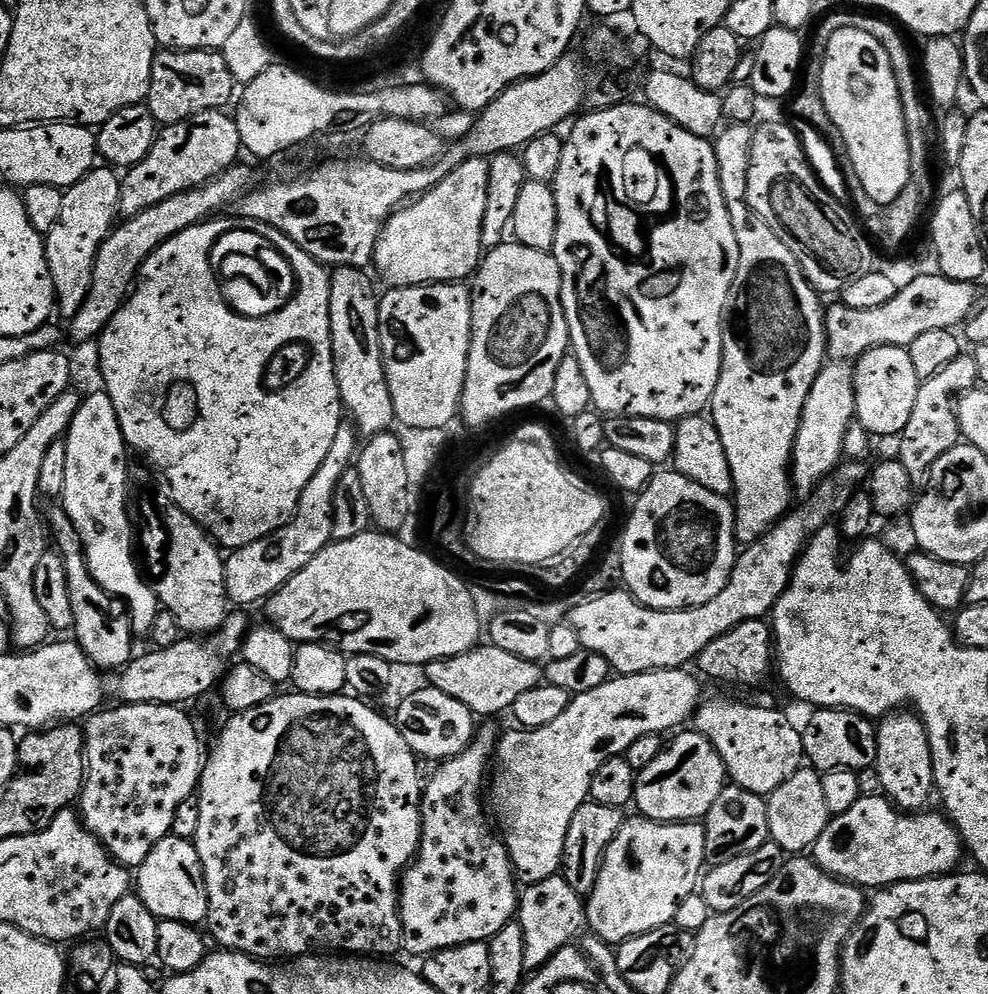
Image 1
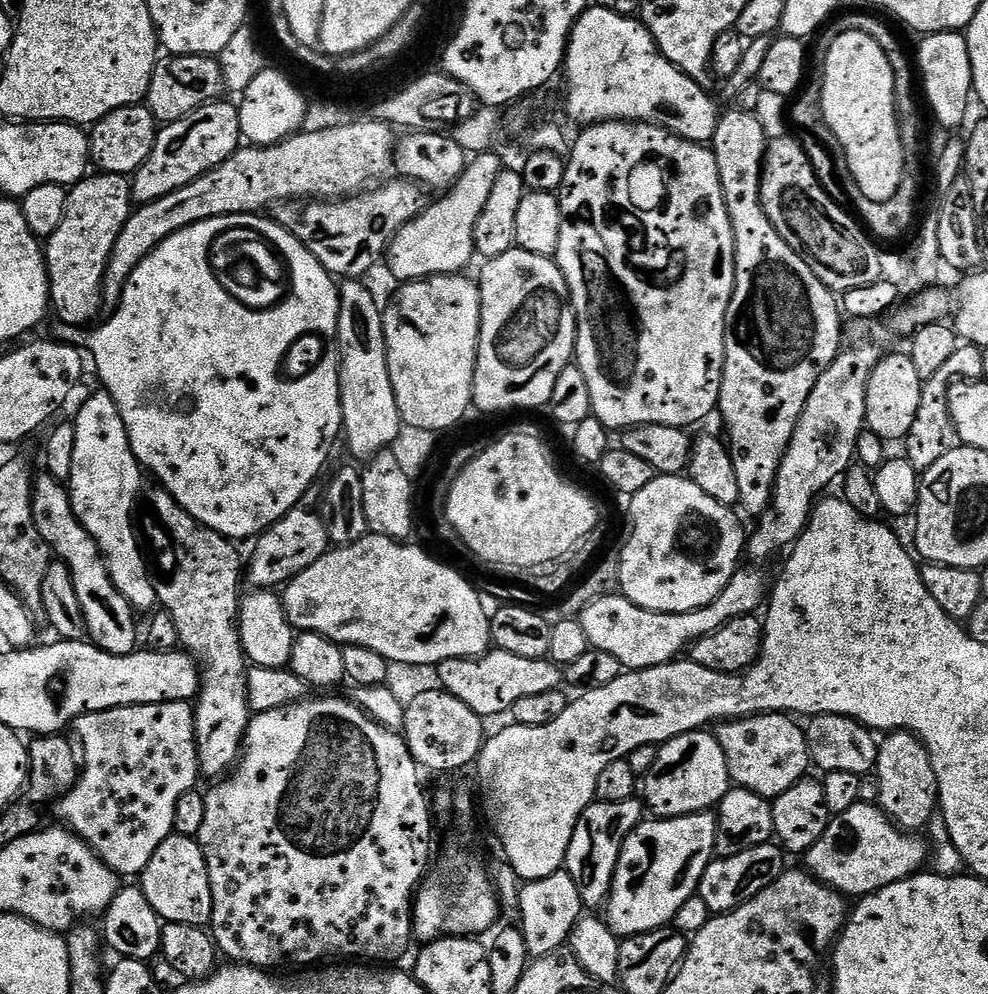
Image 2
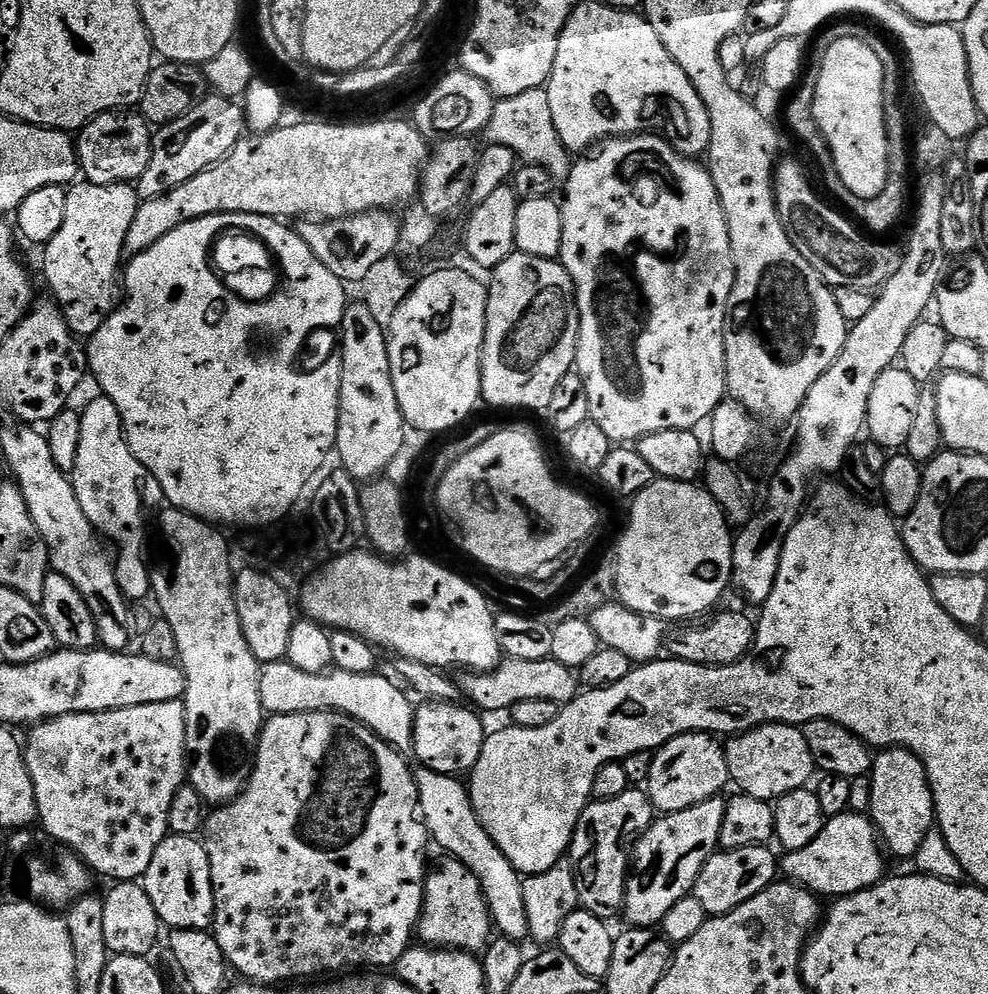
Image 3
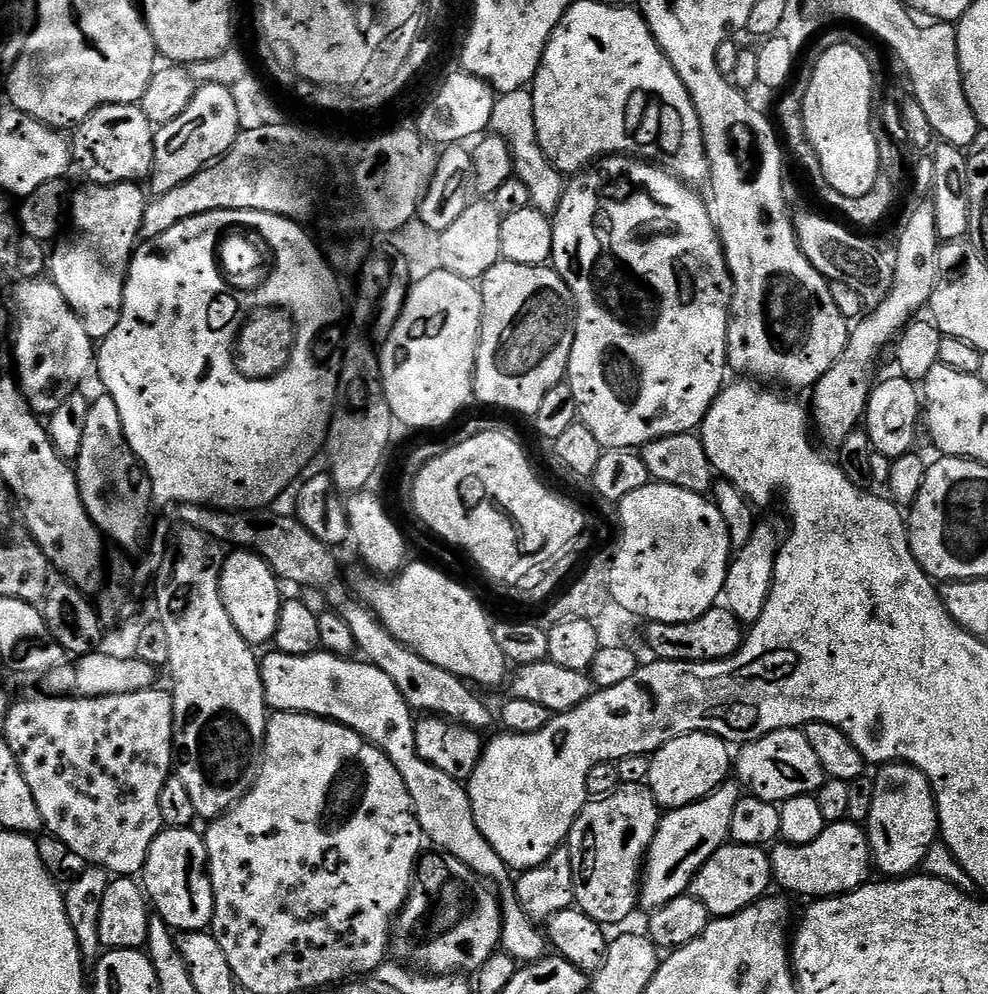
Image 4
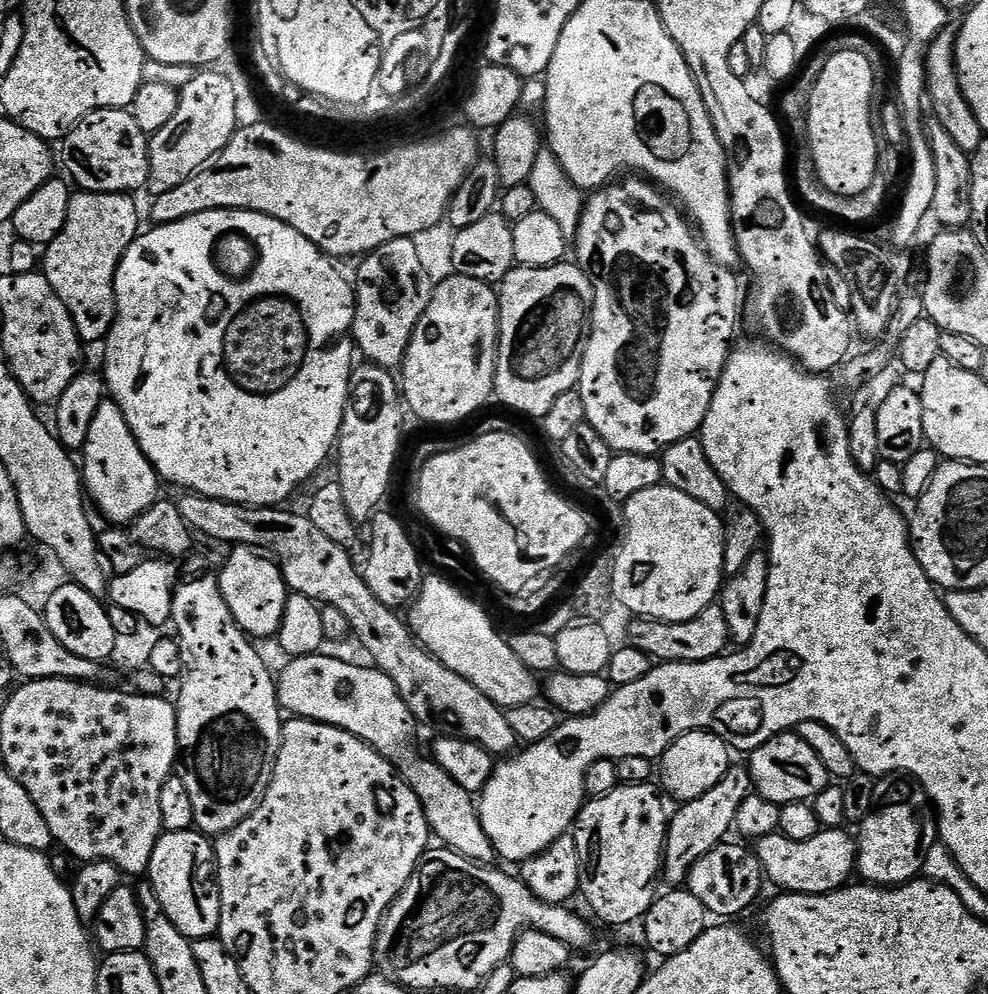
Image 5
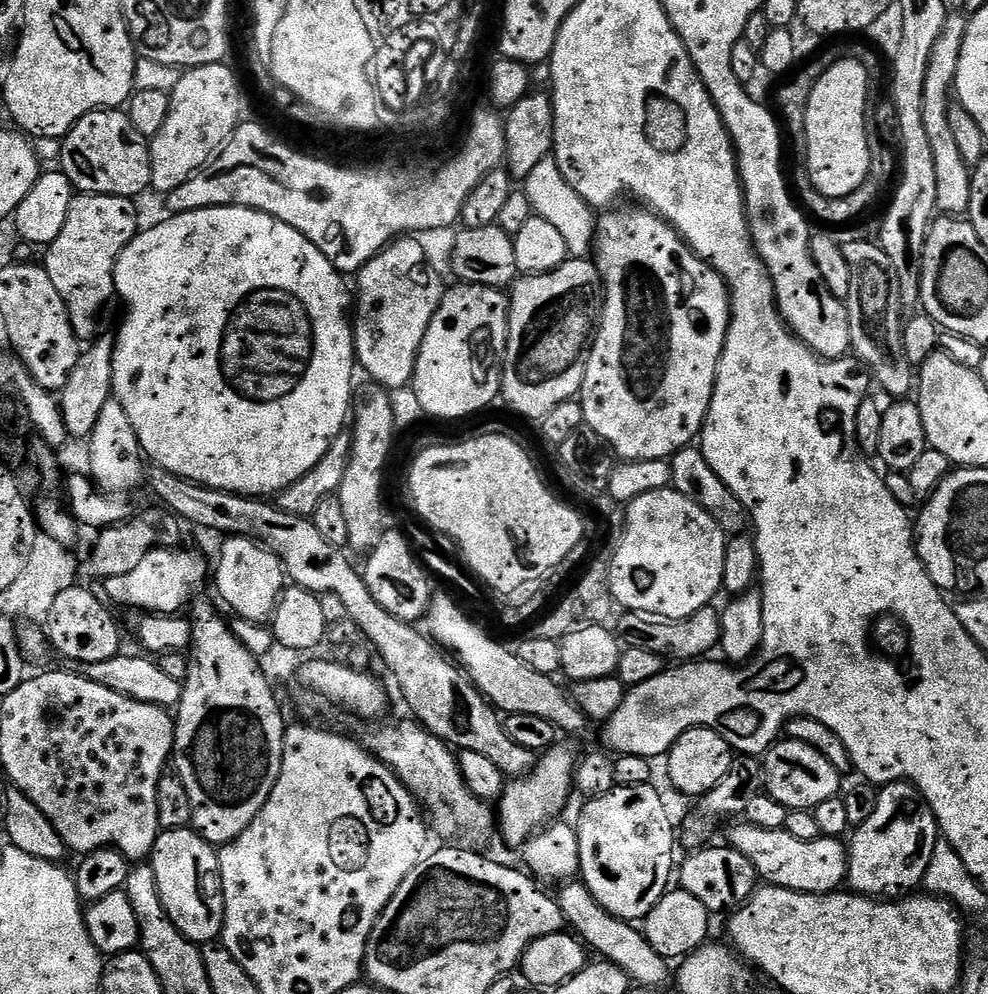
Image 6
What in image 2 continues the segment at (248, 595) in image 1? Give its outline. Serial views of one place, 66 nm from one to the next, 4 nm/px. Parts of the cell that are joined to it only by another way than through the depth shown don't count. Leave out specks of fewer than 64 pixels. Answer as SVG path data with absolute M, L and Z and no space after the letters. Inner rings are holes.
M305 506L291 508L278 523L255 537L252 553L246 556L246 580L256 590L276 590L302 574L330 551L326 526L319 511Z

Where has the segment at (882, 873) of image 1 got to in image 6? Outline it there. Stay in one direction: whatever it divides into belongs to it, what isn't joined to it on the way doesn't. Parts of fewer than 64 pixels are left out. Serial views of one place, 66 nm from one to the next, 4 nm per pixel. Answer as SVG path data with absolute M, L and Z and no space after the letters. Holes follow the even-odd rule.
M736 822L728 832L727 843L738 849L750 862L754 862L757 877L765 885L774 888L789 888L795 892L812 892L822 896L835 892L848 878L848 849L839 839L831 836L802 842L794 834L783 830L762 830L747 822Z

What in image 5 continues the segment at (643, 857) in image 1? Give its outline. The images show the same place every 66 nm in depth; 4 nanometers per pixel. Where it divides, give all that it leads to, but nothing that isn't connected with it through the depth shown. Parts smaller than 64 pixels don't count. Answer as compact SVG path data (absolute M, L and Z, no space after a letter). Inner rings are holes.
M729 767L727 774L702 798L689 800L681 803L677 812L671 813L668 821L668 839L664 845L664 862L662 865L663 879L668 879L672 886L680 886L685 883L698 858L702 858L711 848L716 847L725 839L724 836L729 831L733 831L738 806L746 802L746 798L753 795L752 775L749 774L747 767Z

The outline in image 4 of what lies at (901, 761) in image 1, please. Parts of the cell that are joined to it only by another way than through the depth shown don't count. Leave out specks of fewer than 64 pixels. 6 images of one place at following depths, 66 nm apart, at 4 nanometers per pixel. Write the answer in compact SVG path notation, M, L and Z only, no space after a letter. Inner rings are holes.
M897 762L885 764L874 776L874 803L870 805L870 814L866 821L868 844L872 848L875 871L884 878L903 878L913 875L921 867L927 850L938 840L940 819L936 813L936 796L932 792L932 783L922 770L913 764Z

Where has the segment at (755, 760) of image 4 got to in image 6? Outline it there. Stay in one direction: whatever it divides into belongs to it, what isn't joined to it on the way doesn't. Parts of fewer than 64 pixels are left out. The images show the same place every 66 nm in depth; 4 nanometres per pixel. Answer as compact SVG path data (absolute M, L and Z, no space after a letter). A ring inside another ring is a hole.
M777 739L776 743L764 753L764 788L767 795L773 796L782 806L790 810L811 810L818 806L818 802L826 802L830 798L840 796L840 780L842 773L834 770L814 746L806 746L806 742Z

